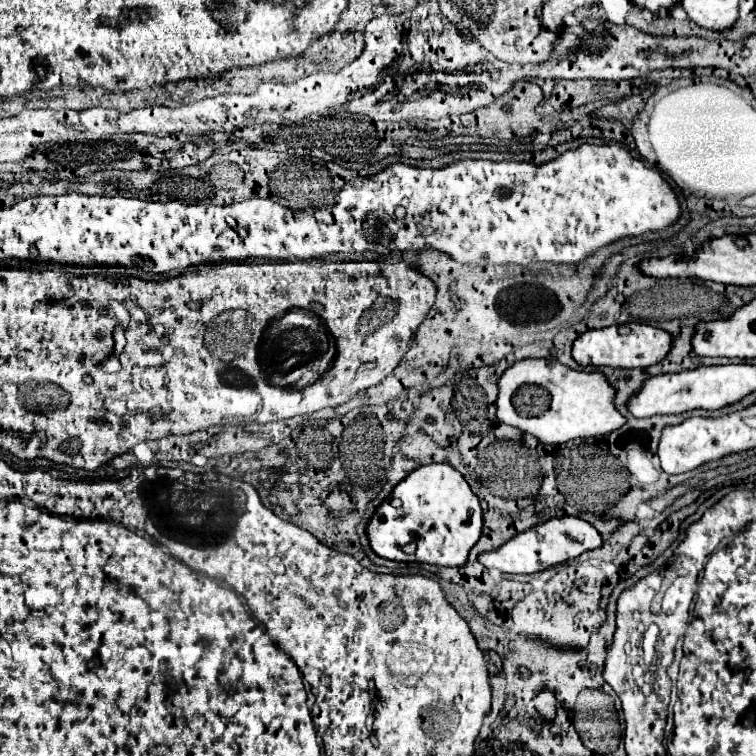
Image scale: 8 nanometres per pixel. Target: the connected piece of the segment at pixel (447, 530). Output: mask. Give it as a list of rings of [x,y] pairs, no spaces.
[[[448,464],[420,466],[394,486],[392,496],[402,500],[400,508],[378,506],[366,526],[370,548],[378,556],[438,566],[466,564],[468,552],[482,532],[482,508],[460,472]]]

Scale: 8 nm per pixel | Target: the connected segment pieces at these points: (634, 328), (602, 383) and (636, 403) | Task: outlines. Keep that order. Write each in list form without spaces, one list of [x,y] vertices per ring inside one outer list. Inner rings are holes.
[[[620,324],[600,330],[586,330],[574,340],[572,346],[572,358],[580,366],[612,366],[612,368],[646,368],[652,364],[658,364],[670,348],[670,338],[666,332],[660,332],[658,328],[646,326],[646,324]]]
[[[526,358],[514,362],[504,374],[498,378],[498,402],[496,402],[496,420],[502,424],[514,426],[526,434],[532,434],[542,444],[564,444],[576,438],[604,436],[618,430],[626,418],[614,410],[614,390],[606,382],[602,372],[578,372],[566,368],[560,362],[548,362],[544,358]]]
[[[752,364],[698,366],[692,370],[658,374],[644,380],[640,390],[628,398],[626,408],[634,418],[648,418],[654,414],[680,414],[694,408],[716,410],[734,404],[736,400],[744,398],[748,392],[752,392]]]

